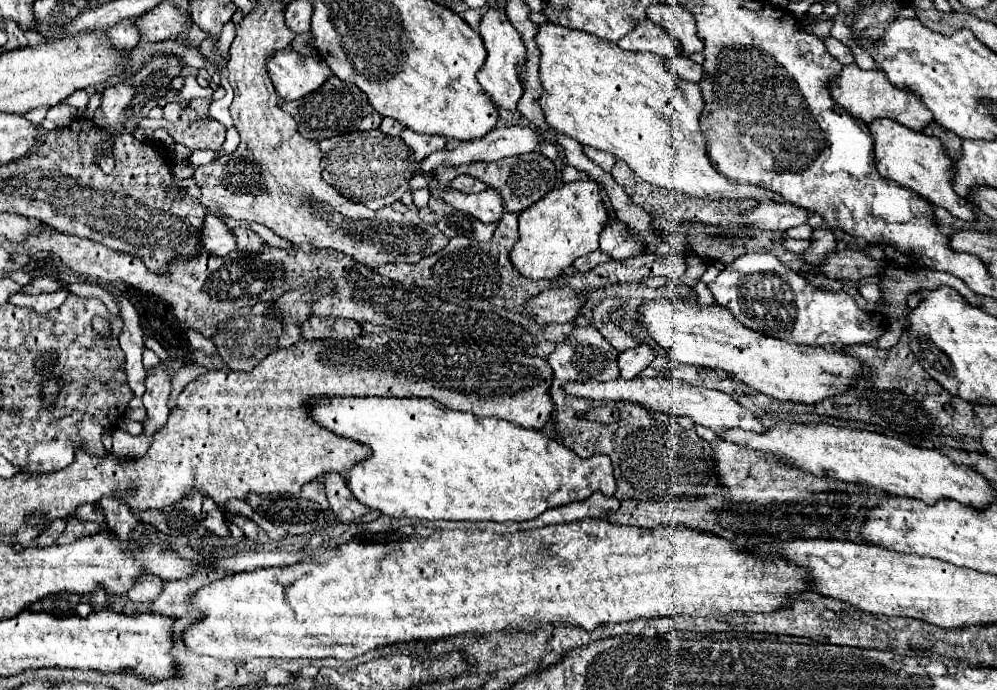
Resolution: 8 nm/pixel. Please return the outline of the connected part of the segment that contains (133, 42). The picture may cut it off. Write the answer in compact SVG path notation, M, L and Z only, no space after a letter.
M138 17L124 19L106 31L116 47L120 47L124 51L132 51L140 43L140 33L136 29L136 21L138 21Z

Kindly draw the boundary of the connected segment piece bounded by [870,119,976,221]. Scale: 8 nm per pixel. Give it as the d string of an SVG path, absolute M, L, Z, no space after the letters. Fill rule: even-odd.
M890 119L874 121L870 125L870 135L874 139L874 157L876 157L876 169L878 169L880 177L892 179L898 185L912 189L922 199L930 201L936 207L950 211L954 217L958 217L962 221L976 221L972 203L958 197L954 191L952 159L948 157L946 147L942 145L940 139L912 131L908 127L902 127L896 121L890 121Z

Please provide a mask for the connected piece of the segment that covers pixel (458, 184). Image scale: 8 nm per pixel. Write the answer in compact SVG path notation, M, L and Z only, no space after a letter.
M458 175L450 181L450 187L456 189L456 191L462 191L462 193L480 193L484 189L488 189L482 181L470 177L470 175Z

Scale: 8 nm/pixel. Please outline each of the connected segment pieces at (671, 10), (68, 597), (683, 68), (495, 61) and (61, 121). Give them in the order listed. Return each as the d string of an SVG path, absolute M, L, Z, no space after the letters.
M652 3L646 11L646 17L652 19L656 25L664 27L670 35L674 35L680 41L682 51L686 55L702 51L702 41L698 41L696 27L694 27L694 17L682 5Z
M54 593L52 597L46 597L44 601L36 601L36 603L32 603L30 609L34 609L34 611L42 611L42 609L46 607L48 613L52 613L52 615L58 617L60 613L66 615L66 607L76 609L76 605L78 605L80 601L82 601L82 597L76 595L76 593Z
M678 57L672 61L674 69L678 71L678 75L684 79L684 81L692 81L692 83L700 83L700 79L704 77L704 67L690 61L688 57Z
M490 7L480 17L480 35L484 39L484 47L488 51L488 57L486 57L486 63L482 65L482 69L478 71L478 81L484 87L484 91L490 95L494 105L516 111L516 103L520 101L520 97L524 93L524 81L520 77L520 69L522 69L522 63L526 57L526 45L522 43L520 33L510 23L504 9Z
M56 105L56 107L52 107L52 111L48 111L46 117L50 121L54 121L58 127L68 127L76 119L76 109L72 109L68 105Z

